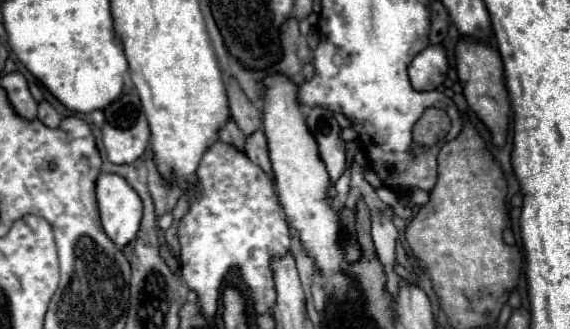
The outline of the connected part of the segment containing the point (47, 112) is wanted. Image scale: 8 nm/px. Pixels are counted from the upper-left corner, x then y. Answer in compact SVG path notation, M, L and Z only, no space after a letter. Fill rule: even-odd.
M44 100L44 102L40 102L40 106L38 106L38 120L44 124L44 126L48 126L48 128L58 128L60 126L60 114Z

